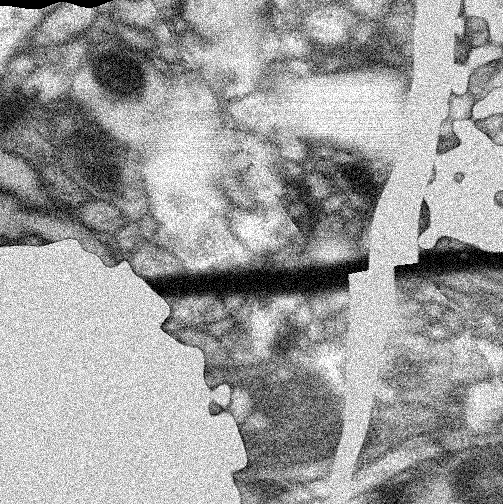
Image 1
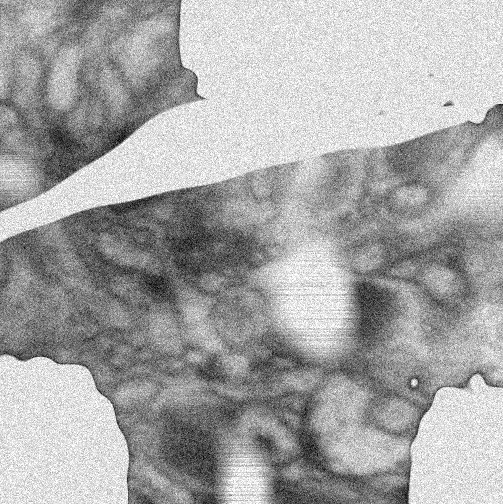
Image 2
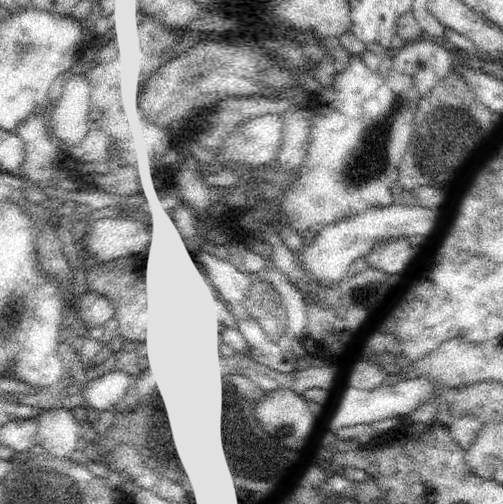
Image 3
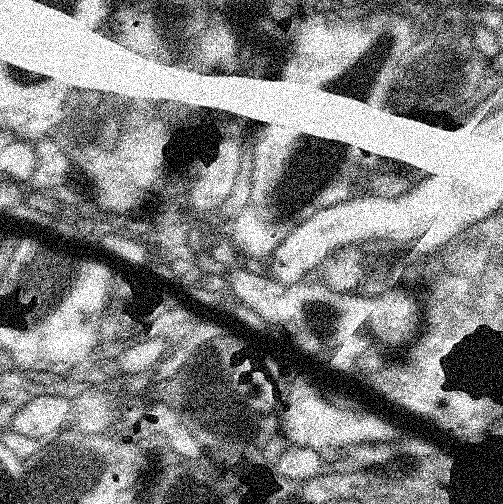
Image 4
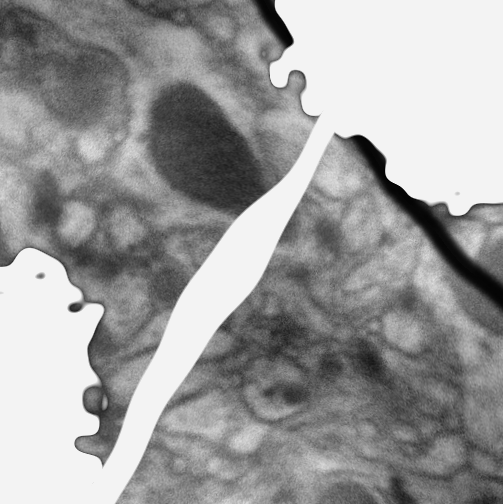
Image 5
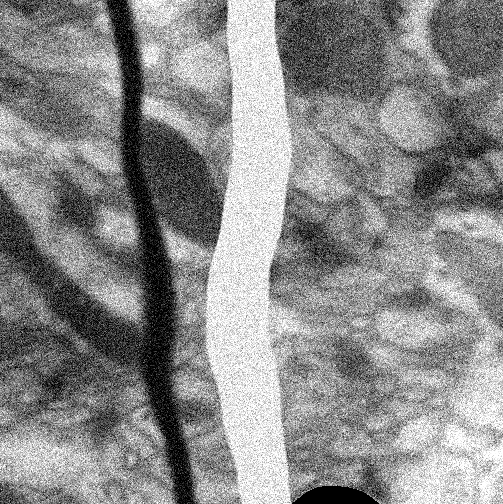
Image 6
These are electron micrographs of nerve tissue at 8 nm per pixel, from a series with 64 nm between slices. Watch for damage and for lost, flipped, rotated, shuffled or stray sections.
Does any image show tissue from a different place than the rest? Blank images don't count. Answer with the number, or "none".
none

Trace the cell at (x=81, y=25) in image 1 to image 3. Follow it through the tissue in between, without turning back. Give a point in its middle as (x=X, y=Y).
(x=441, y=4)

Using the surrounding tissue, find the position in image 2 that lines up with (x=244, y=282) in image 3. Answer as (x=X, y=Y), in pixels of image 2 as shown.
(x=209, y=302)

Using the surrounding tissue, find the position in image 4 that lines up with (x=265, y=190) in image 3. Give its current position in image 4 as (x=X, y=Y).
(x=225, y=222)

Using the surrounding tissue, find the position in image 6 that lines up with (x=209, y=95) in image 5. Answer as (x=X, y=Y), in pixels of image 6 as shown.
(x=155, y=118)

